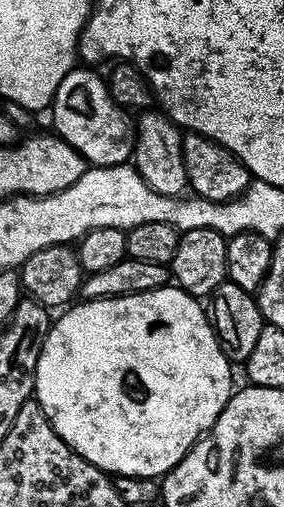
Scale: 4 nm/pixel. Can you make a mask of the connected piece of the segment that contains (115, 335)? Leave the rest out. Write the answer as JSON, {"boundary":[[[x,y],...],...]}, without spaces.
{"boundary":[[[166,286],[159,290],[147,290],[139,294],[127,294],[115,298],[81,300],[66,307],[58,316],[61,317],[58,320],[56,317],[52,321],[47,338],[43,342],[43,350],[39,354],[35,399],[43,410],[43,414],[47,414],[55,434],[59,434],[59,438],[63,438],[63,442],[67,442],[67,446],[71,446],[82,458],[106,474],[112,474],[114,477],[152,476],[160,478],[164,476],[209,431],[235,391],[235,385],[233,385],[234,365],[223,354],[202,301],[196,296],[187,294],[182,288]]]}

